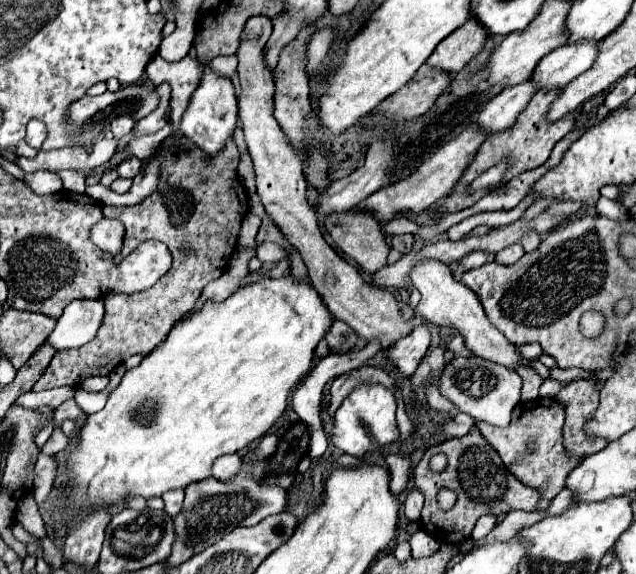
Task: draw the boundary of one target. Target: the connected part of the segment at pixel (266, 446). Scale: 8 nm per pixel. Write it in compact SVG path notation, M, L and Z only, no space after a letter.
M275 433L265 435L265 437L261 439L261 443L259 443L259 451L257 451L257 457L259 457L259 459L257 459L257 461L273 455L273 451L275 451L275 447L277 447L277 441L279 441L279 437L277 437Z

